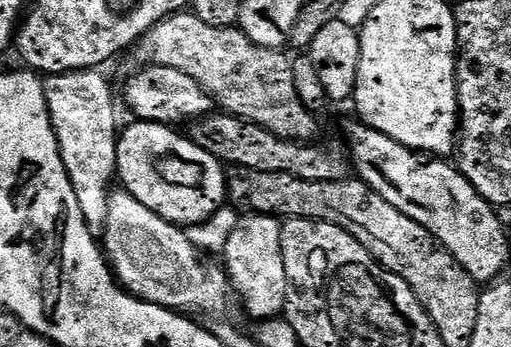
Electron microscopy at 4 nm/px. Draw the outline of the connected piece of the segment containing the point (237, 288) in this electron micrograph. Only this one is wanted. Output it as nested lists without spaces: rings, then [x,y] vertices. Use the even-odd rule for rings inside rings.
[[[248,214],[240,218],[237,229],[229,237],[226,247],[221,252],[228,280],[234,294],[243,298],[243,307],[255,318],[255,321],[266,321],[284,314],[287,306],[287,273],[283,260],[283,223],[273,215]]]

